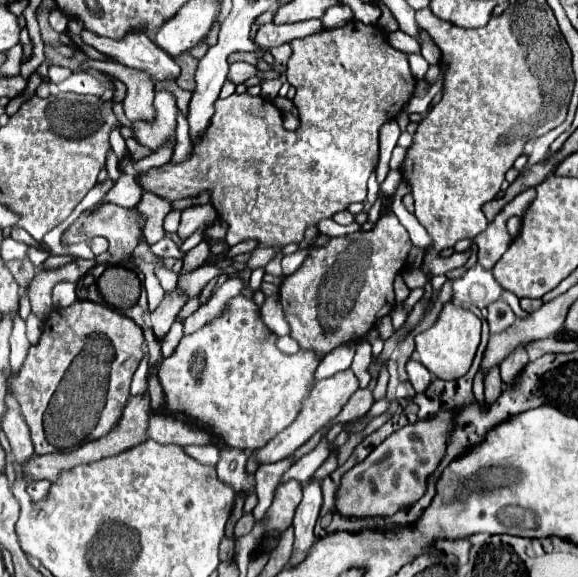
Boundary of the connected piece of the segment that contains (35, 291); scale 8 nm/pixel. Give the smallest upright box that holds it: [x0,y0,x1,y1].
[28,262,81,320]

